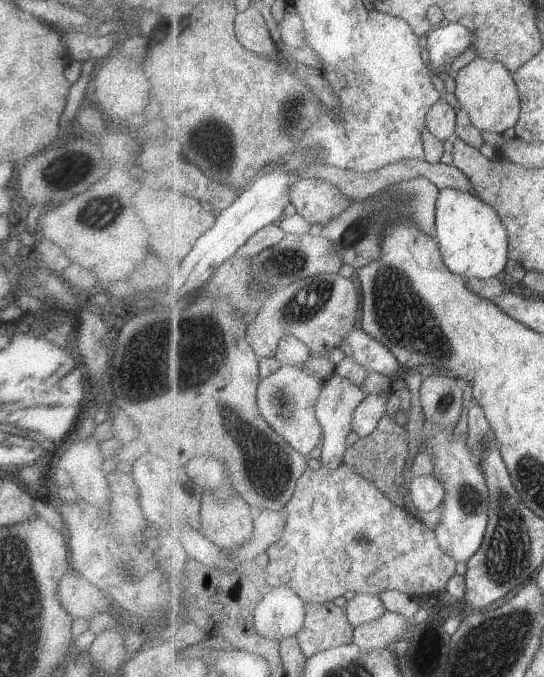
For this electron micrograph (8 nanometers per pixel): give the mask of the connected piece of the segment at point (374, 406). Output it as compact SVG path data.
M390 392L380 395L369 394L367 398L357 406L353 414L353 432L359 438L369 436L379 426L379 422L385 418L387 398Z

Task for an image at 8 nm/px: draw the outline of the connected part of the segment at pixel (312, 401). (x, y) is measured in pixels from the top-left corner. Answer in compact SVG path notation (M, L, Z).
M283 364L267 380L259 386L259 410L264 419L287 441L295 450L308 456L313 448L319 448L324 442L325 430L317 418L317 400L325 390L325 380L317 378L302 365Z

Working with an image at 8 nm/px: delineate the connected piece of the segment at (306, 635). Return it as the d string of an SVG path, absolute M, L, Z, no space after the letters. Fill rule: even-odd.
M313 604L301 632L297 634L305 656L315 656L325 648L350 645L353 642L353 626L347 620L347 612L331 604Z

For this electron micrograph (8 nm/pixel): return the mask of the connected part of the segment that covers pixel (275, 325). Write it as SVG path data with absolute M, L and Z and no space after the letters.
M337 273L313 275L272 291L261 314L251 322L246 337L259 359L275 356L279 340L288 335L309 346L314 356L327 356L355 328L359 306L359 292L351 278Z

